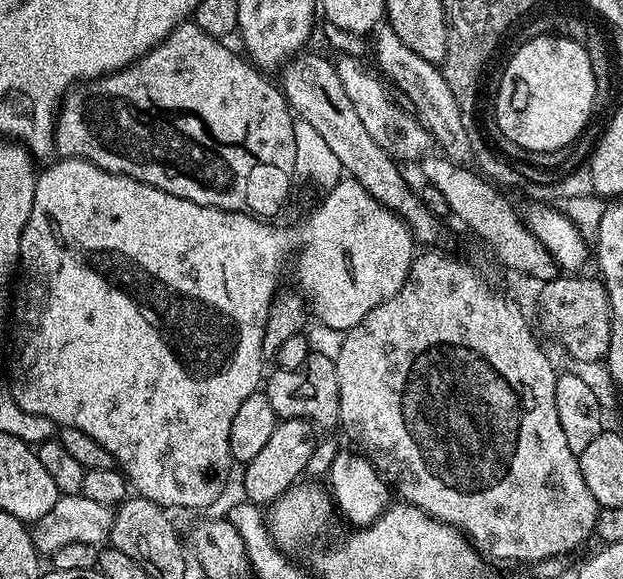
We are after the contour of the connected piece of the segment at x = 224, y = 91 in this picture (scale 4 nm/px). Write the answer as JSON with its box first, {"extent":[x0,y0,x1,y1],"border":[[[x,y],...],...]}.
{"extent":[54,19,296,219],"border":[[[187,19],[181,25],[177,25],[163,41],[160,42],[155,49],[149,49],[138,61],[133,61],[126,69],[119,69],[117,73],[107,73],[106,76],[91,80],[89,83],[83,84],[81,87],[74,87],[67,92],[66,96],[60,102],[58,110],[58,120],[54,122],[54,147],[59,158],[64,157],[80,157],[84,161],[91,161],[96,167],[106,169],[109,173],[119,173],[125,177],[131,177],[137,181],[148,183],[152,187],[156,187],[160,191],[168,191],[168,195],[176,195],[180,199],[188,199],[192,203],[200,203],[207,205],[213,209],[226,209],[229,213],[248,213],[251,217],[259,219],[274,219],[278,212],[286,205],[286,200],[290,197],[290,184],[296,181],[294,168],[296,167],[296,135],[294,134],[295,114],[292,112],[290,105],[286,101],[286,95],[282,92],[277,84],[274,85],[269,81],[265,72],[259,71],[255,66],[251,65],[249,60],[241,52],[233,53],[228,47],[229,44],[225,40],[218,40],[212,35],[205,34],[204,31],[195,25],[193,20]]]}

